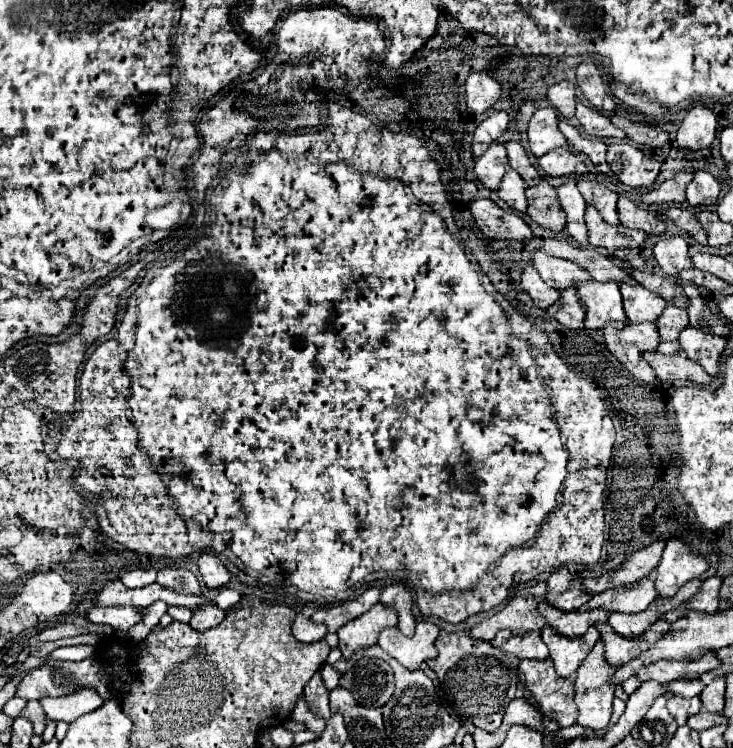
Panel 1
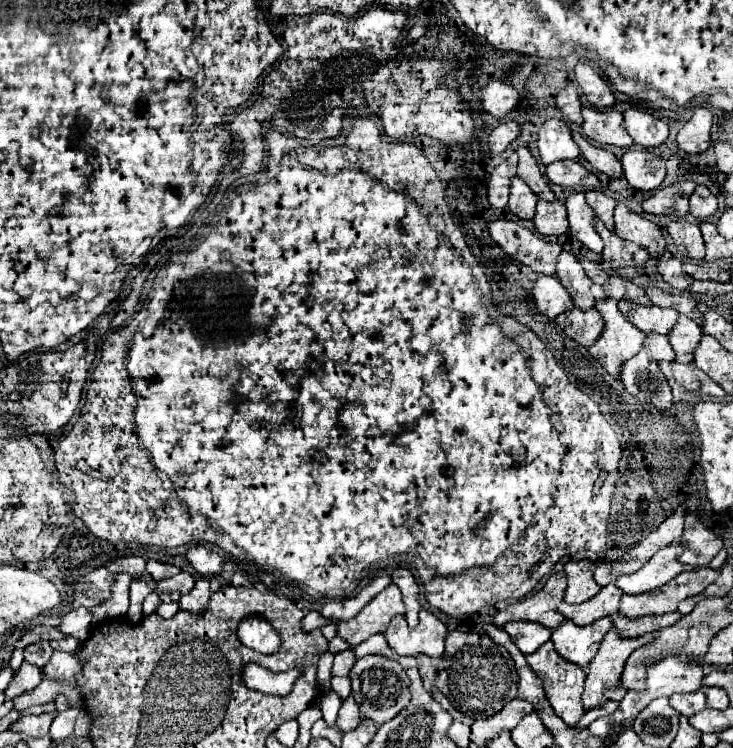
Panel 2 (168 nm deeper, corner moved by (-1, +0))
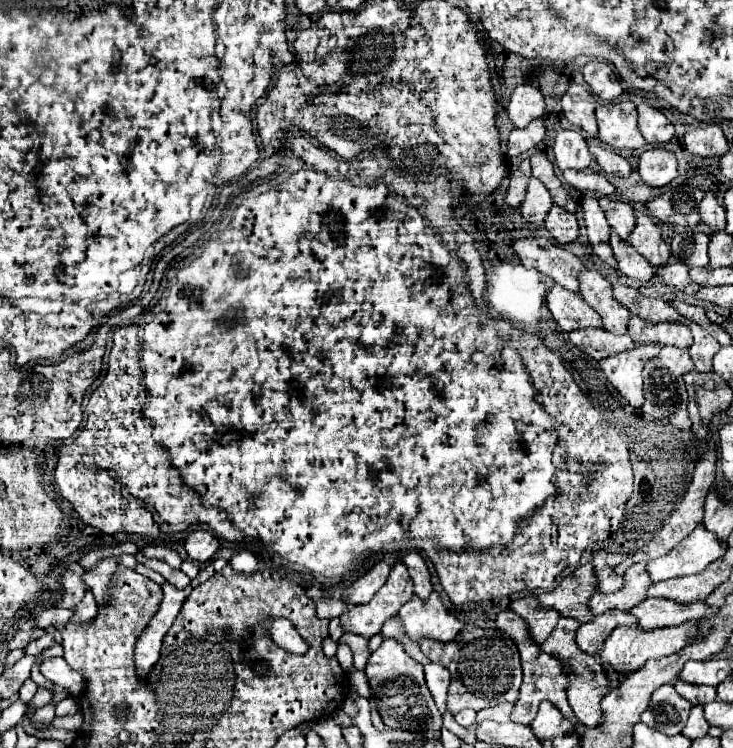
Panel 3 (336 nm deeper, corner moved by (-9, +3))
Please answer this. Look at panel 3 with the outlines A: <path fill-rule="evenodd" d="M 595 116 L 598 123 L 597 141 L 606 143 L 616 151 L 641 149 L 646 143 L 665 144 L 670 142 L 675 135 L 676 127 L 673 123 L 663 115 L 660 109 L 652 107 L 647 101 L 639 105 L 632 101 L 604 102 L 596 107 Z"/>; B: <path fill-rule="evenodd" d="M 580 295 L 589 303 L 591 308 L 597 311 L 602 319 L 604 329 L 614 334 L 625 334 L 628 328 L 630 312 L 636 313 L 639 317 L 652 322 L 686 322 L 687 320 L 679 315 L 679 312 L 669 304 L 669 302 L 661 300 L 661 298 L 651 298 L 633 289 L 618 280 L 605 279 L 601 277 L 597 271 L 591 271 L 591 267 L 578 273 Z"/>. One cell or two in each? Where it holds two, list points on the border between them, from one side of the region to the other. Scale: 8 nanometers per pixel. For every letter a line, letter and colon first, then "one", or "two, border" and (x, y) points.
A: two, border (636, 105), (638, 130), (646, 142)
B: two, border (611, 280), (612, 294), (630, 311)

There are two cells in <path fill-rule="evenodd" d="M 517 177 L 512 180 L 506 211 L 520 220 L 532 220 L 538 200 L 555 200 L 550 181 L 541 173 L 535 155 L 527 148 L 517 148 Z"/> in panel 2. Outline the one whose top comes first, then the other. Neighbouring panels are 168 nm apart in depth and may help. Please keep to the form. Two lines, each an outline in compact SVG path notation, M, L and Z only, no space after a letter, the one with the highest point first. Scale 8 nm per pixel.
M517 148L518 154L517 177L525 183L528 188L531 188L533 193L537 194L539 199L547 202L555 200L555 194L551 191L549 186L550 181L546 175L541 173L539 165L537 164L535 155L527 148Z
M515 177L510 186L506 211L514 214L520 220L532 220L538 200L540 199L537 194L533 193L519 177Z

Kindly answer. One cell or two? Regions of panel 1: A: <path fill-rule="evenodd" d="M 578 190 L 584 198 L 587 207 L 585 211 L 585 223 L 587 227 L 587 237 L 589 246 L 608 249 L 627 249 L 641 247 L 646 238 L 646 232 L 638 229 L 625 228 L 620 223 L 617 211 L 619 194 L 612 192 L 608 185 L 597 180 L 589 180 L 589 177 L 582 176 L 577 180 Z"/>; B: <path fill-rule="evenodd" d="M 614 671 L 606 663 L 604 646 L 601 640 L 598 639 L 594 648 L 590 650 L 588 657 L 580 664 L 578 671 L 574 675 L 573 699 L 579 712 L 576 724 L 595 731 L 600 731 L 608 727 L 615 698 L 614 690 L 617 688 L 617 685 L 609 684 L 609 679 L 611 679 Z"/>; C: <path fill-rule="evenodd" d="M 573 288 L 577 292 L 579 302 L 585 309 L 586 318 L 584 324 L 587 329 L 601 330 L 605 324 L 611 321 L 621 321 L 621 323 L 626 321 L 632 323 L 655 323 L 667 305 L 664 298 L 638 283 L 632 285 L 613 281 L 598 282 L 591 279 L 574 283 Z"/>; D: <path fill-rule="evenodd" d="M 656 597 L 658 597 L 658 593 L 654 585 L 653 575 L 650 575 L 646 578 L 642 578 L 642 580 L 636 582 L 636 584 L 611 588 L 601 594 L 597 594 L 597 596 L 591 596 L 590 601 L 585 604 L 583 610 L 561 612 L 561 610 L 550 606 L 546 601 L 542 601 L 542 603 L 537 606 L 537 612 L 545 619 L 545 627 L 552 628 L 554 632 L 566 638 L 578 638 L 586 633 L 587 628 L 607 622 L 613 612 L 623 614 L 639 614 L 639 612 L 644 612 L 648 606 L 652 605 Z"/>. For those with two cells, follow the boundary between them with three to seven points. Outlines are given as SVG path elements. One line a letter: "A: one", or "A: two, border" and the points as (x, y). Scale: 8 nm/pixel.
A: two, border (587, 205), (590, 204), (594, 207), (600, 216), (609, 223), (619, 223)
B: one
C: two, border (619, 283), (618, 288), (627, 320)
D: two, border (583, 608), (603, 608), (610, 615)

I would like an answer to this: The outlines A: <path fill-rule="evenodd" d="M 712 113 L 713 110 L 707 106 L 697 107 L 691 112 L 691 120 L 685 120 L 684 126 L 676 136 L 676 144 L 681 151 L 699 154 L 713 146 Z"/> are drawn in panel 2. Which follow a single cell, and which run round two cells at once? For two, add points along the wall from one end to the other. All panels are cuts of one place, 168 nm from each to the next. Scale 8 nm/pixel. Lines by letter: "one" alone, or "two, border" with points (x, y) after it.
A: one

